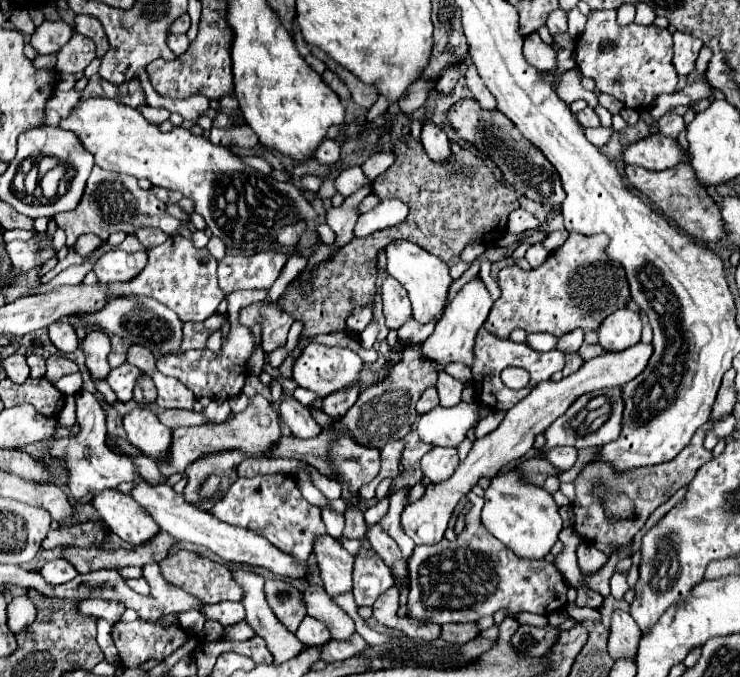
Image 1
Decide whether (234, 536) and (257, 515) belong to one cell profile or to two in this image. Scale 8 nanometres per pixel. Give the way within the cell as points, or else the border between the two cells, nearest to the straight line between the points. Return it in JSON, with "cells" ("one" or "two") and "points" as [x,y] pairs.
{"cells":"two","points":[[208,509],[210,515],[216,517],[216,519],[230,525],[249,529],[251,532],[265,537],[274,547],[291,555],[301,566],[307,566]]}

